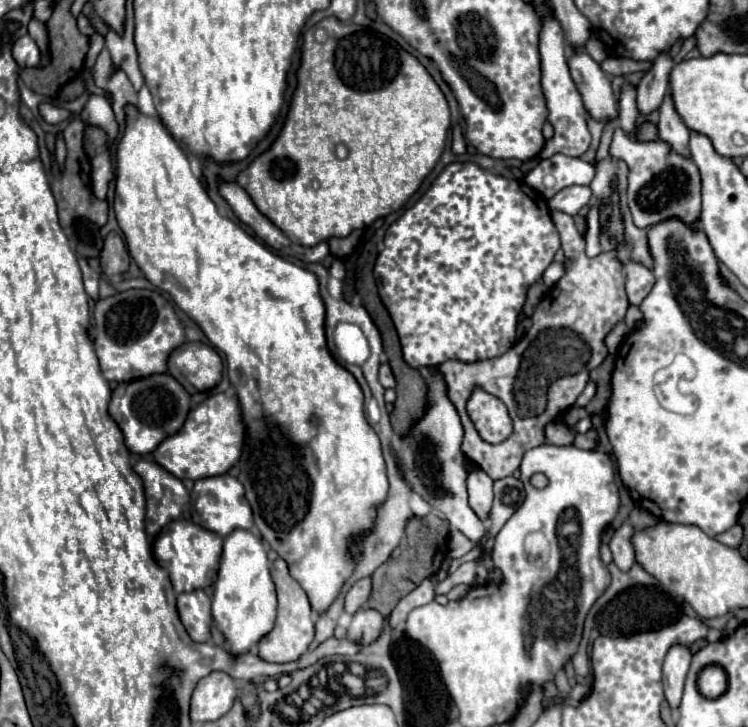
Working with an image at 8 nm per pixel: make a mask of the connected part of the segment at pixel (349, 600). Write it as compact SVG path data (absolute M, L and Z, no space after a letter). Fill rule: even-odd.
M362 578L358 580L346 594L346 600L344 600L344 610L348 614L354 614L356 610L364 608L366 602L368 602L368 596L372 592L372 578Z

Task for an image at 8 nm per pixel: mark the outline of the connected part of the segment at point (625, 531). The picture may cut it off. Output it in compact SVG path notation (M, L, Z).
M624 522L612 536L610 540L610 550L614 556L614 564L620 570L630 570L630 566L634 564L634 546L632 546L632 536L634 536L634 528L630 522Z

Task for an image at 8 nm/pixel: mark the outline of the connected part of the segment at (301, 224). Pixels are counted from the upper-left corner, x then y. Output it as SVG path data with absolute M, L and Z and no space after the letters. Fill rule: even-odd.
M328 16L328 18L320 20L310 30L304 32L302 64L300 64L300 70L298 70L298 86L296 86L296 92L294 92L294 98L292 98L290 112L288 112L288 118L284 122L284 128L282 128L278 140L270 146L270 150L264 152L262 156L258 156L238 176L238 184L248 192L248 196L256 204L256 208L264 216L268 216L296 244L316 246L318 242L324 242L324 240L334 238L334 236L342 238L342 236L348 236L352 230L364 228L364 226L372 224L374 220L396 212L420 188L422 180L434 170L438 158L442 156L444 142L446 142L448 128L450 128L450 108L448 108L448 102L446 102L442 90L438 88L434 78L428 74L428 70L420 64L420 60L416 56L406 52L400 44L396 44L392 38L388 38L384 34L382 34L382 44L380 44L380 34L372 34L372 32L376 32L376 30L366 28L366 26L358 26L358 24L346 24L346 22L342 22L342 20L334 18L334 16ZM318 28L326 30L326 34L328 34L326 42L316 42L314 32ZM336 144L346 144L348 146L348 156L344 160L340 160L336 156L336 152L334 152Z

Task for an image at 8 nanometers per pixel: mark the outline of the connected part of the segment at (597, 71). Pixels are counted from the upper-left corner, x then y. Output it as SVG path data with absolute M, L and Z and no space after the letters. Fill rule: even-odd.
M578 48L578 50L570 52L568 68L570 68L570 76L584 100L586 110L596 120L602 120L602 122L616 118L616 98L612 94L610 80L602 72L600 64L594 62L588 52Z

